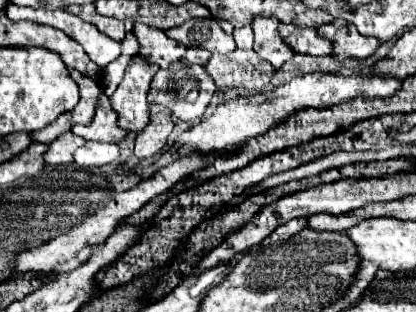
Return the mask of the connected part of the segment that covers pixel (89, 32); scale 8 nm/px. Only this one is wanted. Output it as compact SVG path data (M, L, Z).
M10 4L6 8L6 16L12 22L18 20L30 20L34 24L46 24L52 28L62 30L68 34L72 40L76 40L86 54L90 56L92 62L98 62L98 66L106 68L110 62L114 62L120 56L120 44L110 40L106 34L102 34L96 26L90 26L88 22L80 20L74 14L68 14L66 10L34 10L34 8L18 8L16 4Z

